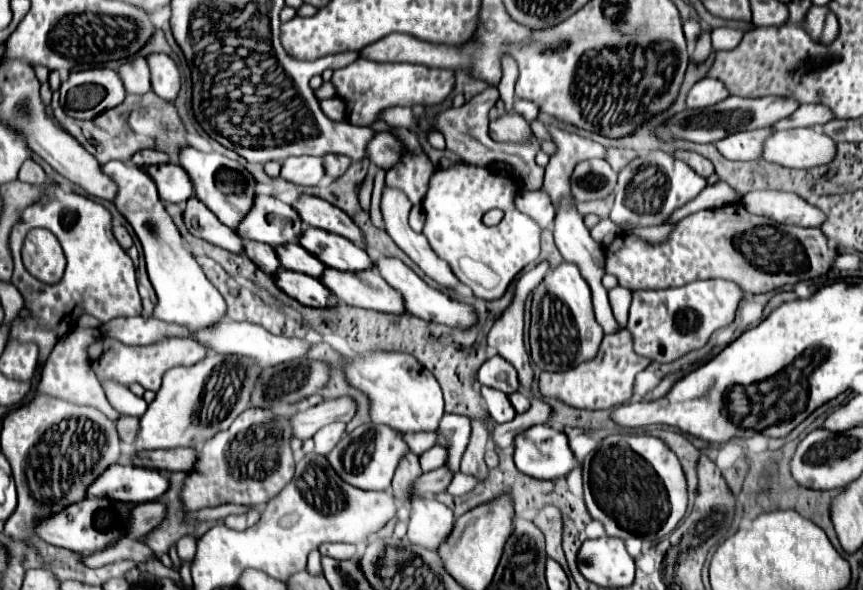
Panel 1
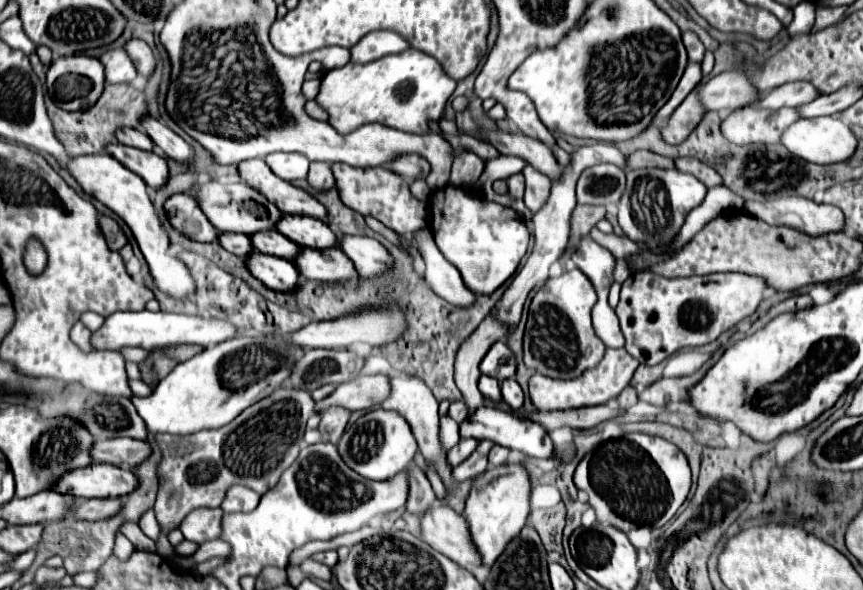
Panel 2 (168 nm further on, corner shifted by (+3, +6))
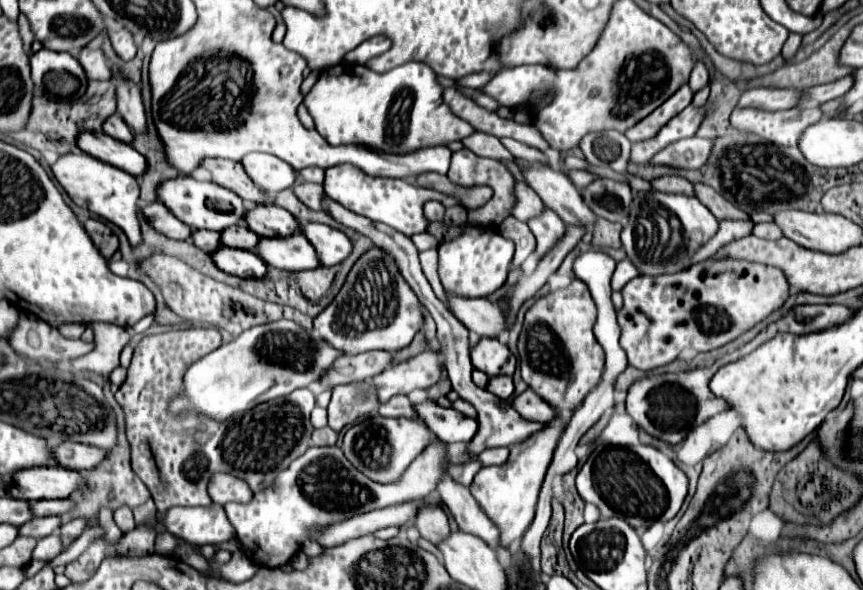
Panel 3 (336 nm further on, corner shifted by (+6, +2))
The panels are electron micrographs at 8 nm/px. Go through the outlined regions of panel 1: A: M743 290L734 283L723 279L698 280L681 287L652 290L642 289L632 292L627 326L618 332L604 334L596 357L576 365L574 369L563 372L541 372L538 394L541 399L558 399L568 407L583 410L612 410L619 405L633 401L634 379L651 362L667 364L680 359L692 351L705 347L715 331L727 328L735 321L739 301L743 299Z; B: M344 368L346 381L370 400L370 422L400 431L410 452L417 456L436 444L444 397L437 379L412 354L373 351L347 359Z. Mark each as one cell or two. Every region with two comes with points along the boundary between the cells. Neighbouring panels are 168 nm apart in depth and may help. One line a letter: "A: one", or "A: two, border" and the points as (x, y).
A: two, border (624, 327), (630, 335), (632, 348), (638, 354), (652, 361)
B: two, border (435, 432), (418, 431), (403, 434)

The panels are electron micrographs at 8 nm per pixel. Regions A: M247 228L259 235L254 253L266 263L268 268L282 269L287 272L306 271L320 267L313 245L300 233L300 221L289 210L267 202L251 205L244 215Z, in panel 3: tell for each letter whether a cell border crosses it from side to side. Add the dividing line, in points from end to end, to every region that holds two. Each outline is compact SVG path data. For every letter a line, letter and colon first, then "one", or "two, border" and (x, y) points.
A: two, border (299, 231), (282, 237), (260, 238)

